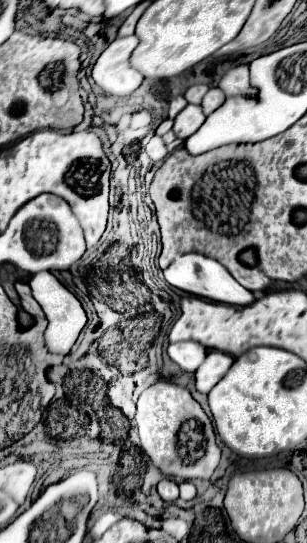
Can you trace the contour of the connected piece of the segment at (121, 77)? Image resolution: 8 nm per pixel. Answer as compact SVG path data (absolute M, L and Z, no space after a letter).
M136 35L116 37L94 63L92 79L106 95L128 97L140 87L144 77L136 69L132 69L128 61L136 45L138 45Z

